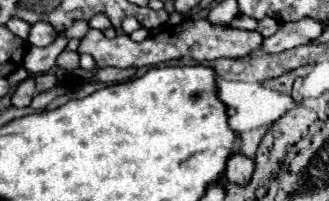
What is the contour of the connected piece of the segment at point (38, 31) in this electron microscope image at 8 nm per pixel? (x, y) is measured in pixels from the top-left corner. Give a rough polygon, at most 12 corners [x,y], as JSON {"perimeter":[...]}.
{"perimeter":[[48,22],[30,28],[28,44],[48,46],[56,32]]}

